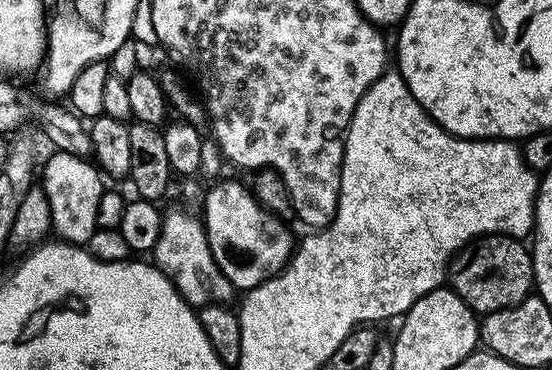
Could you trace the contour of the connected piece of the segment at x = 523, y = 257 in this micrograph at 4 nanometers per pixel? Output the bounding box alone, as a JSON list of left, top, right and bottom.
[446,236,533,315]

